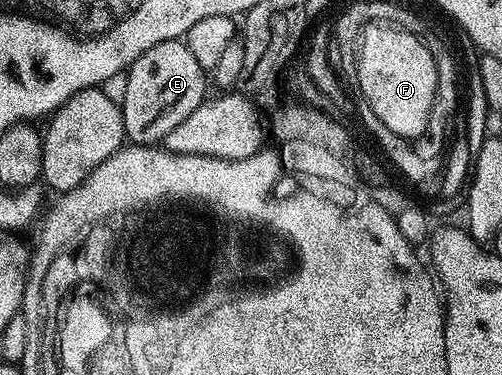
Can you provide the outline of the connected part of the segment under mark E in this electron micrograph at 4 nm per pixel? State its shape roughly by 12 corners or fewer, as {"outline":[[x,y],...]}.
{"outline":[[183,39],[126,73],[126,138],[158,144],[208,94]]}

